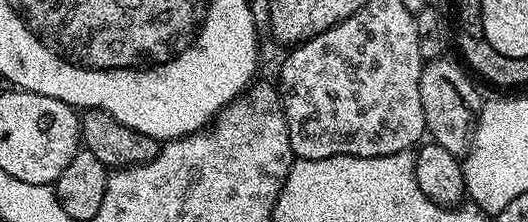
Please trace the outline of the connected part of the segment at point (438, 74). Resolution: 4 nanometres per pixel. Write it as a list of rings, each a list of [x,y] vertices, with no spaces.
[[[443,56],[422,64],[419,99],[423,103],[423,115],[428,136],[436,145],[444,147],[447,151],[451,151],[451,155],[461,159],[469,152],[483,97],[477,94],[477,89],[473,86],[474,78],[456,60],[454,60],[455,62],[449,60],[448,56]]]

